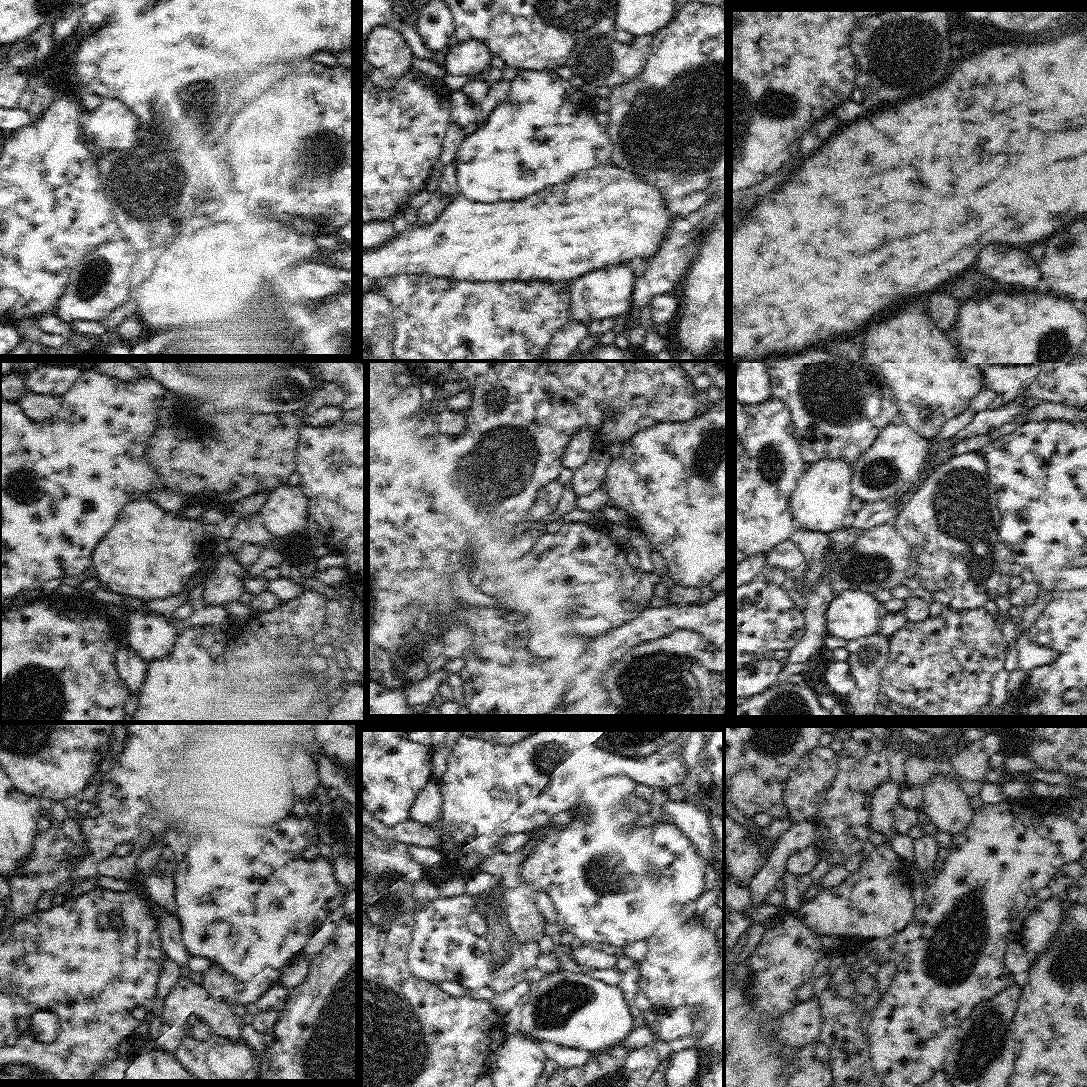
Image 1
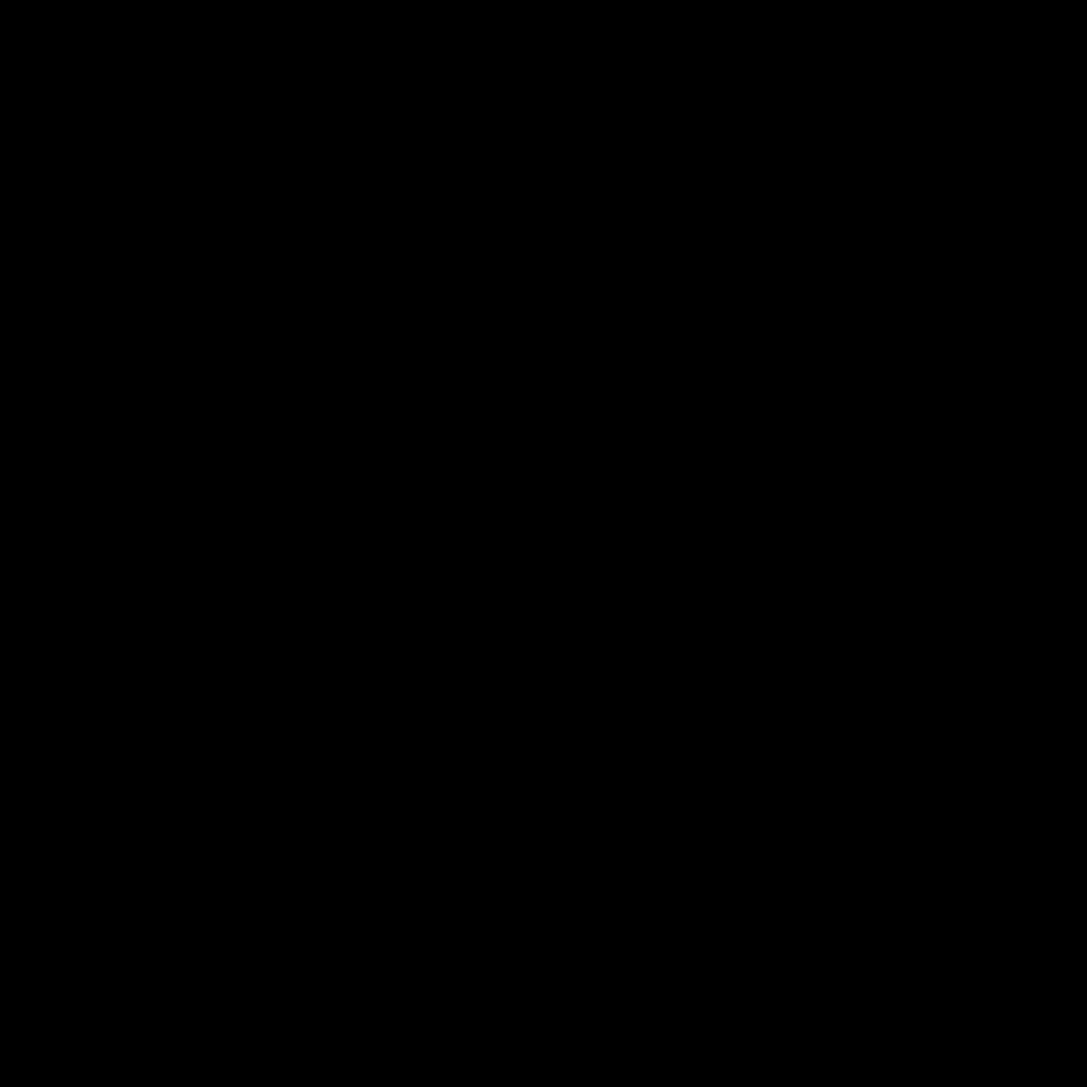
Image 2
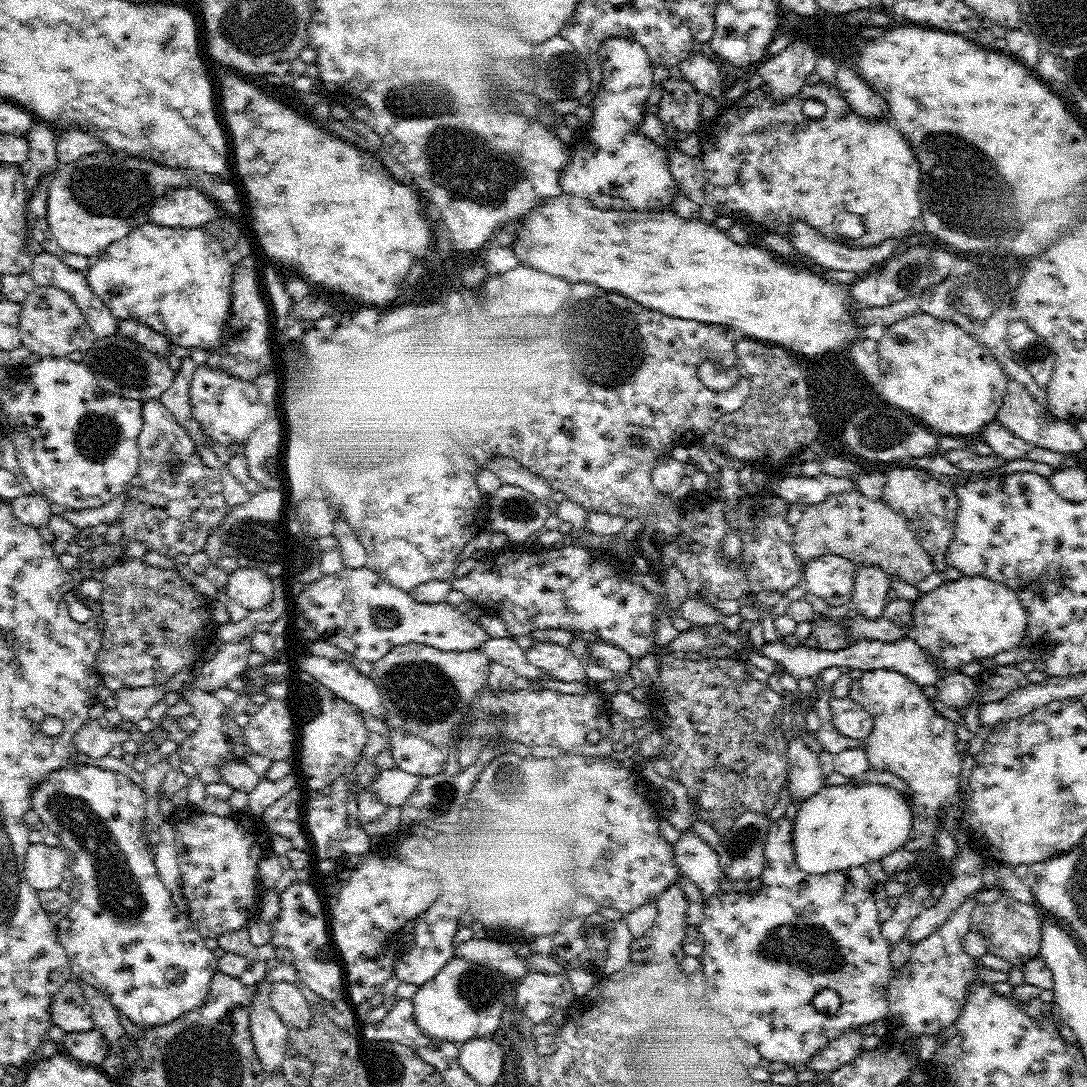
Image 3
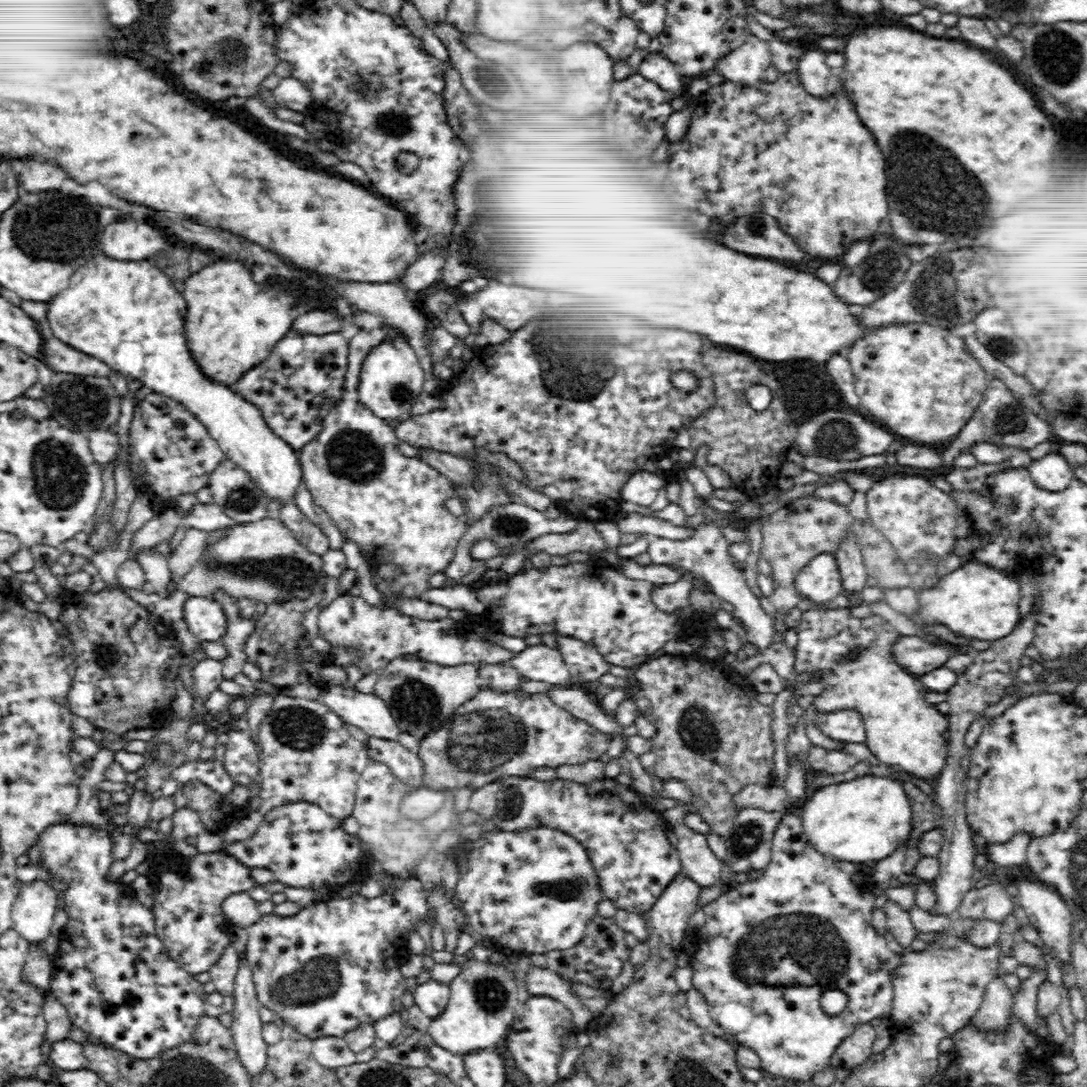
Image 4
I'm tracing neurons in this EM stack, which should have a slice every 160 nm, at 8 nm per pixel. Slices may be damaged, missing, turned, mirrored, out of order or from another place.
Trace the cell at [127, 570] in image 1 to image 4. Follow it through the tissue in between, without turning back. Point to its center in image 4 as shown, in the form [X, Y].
[978, 601]

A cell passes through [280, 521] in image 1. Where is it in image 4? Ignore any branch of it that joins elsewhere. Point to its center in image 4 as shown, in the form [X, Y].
[821, 581]

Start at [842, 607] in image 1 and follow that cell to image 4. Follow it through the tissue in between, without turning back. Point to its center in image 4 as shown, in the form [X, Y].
[204, 616]

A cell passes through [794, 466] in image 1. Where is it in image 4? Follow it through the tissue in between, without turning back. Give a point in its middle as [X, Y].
[389, 503]

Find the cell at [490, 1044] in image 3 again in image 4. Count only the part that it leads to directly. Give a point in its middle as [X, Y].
[485, 1068]

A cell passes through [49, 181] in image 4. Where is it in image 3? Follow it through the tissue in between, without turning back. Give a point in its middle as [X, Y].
[72, 144]

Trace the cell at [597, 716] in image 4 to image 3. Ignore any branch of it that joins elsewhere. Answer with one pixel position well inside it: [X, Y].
[506, 651]

